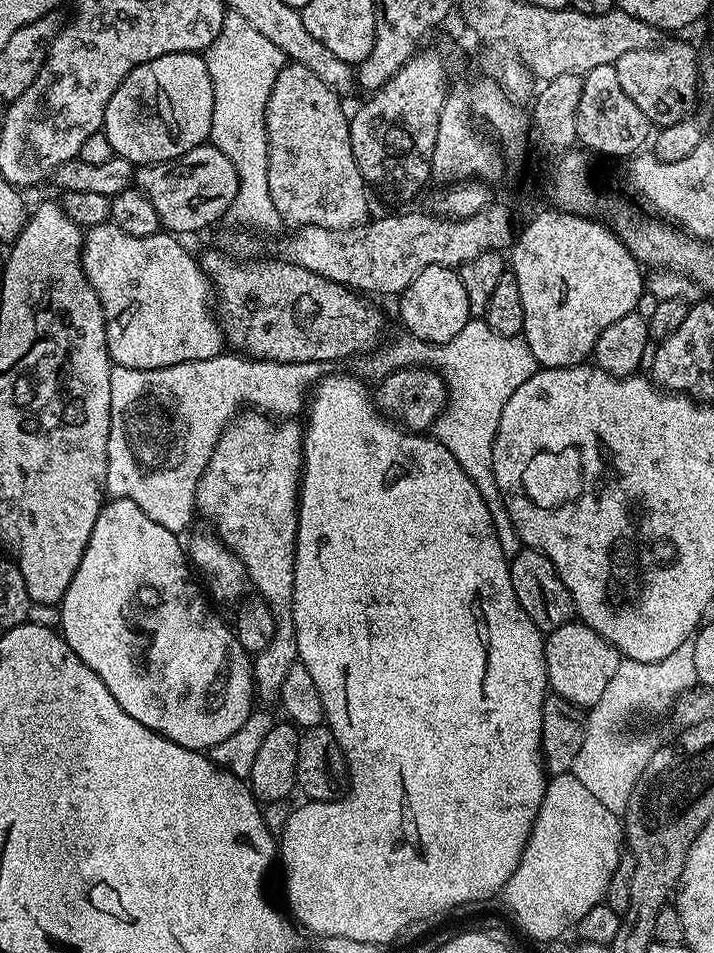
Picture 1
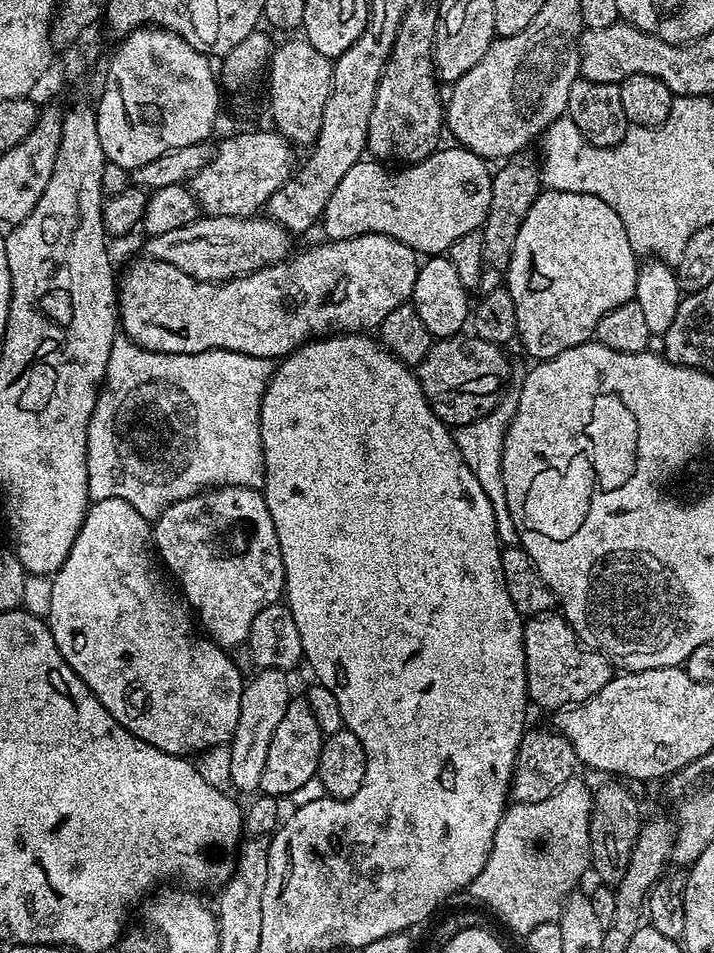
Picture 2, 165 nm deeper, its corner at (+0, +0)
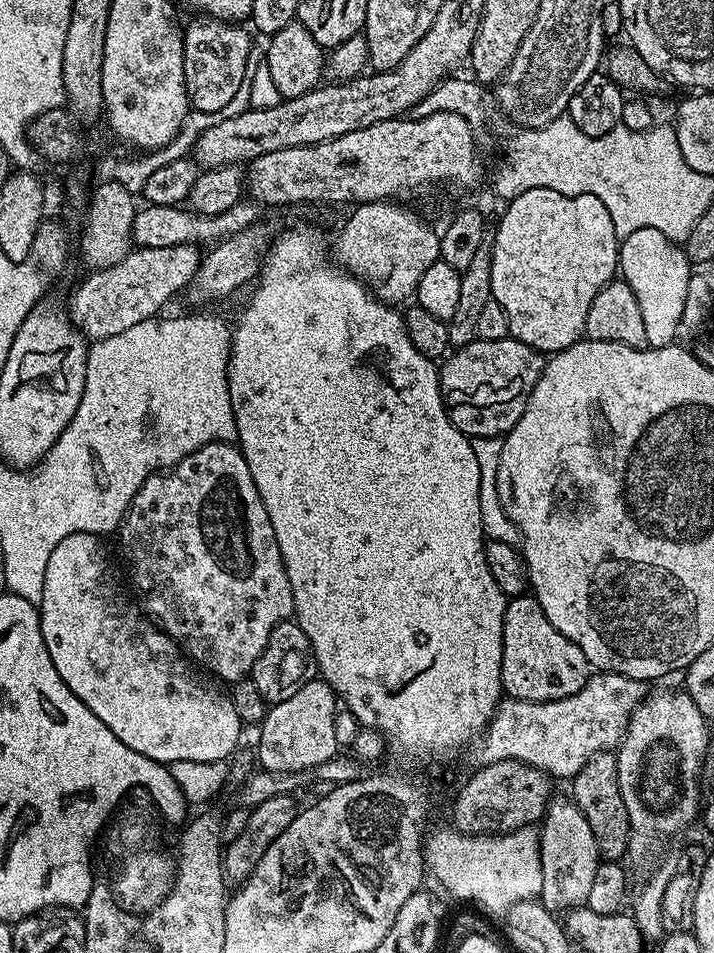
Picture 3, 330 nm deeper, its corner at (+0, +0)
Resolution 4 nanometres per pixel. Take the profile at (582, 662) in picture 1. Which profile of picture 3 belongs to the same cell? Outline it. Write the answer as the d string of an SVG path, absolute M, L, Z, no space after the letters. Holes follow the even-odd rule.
M513 596L505 603L500 687L511 699L550 702L570 698L570 694L582 690L589 675L586 654L570 638L554 630L535 596Z

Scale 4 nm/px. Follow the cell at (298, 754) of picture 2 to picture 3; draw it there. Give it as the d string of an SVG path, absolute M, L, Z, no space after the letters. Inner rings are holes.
M322 678L306 682L298 694L286 698L286 702L278 702L269 707L264 721L258 725L260 745L256 748L256 756L260 759L259 767L265 772L307 772L311 773L322 762L334 758L338 754L338 745L334 738L334 722L338 711L336 691Z

